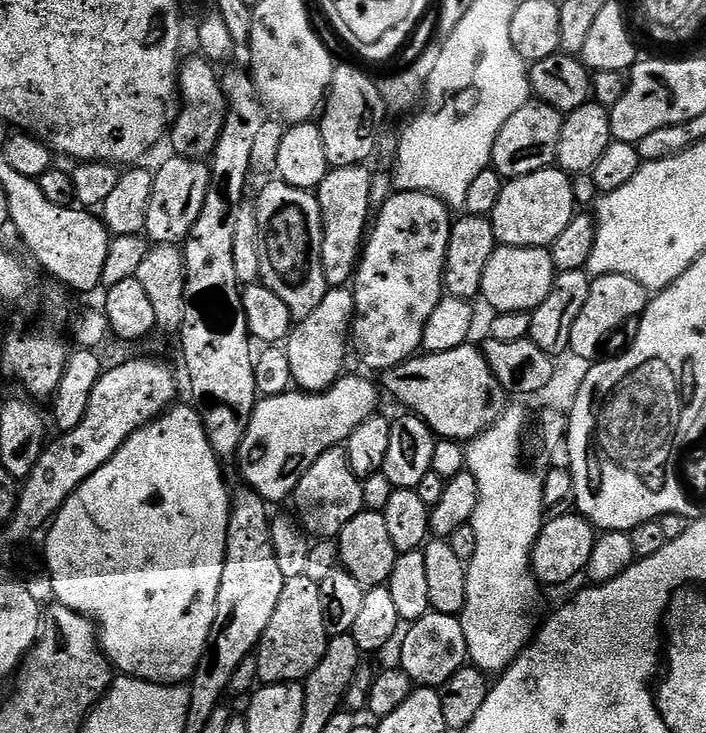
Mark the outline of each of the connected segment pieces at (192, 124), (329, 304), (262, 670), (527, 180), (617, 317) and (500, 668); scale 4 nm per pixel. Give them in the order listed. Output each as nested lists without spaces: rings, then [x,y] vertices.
[[[195,54],[180,65],[180,98],[182,107],[179,109],[175,124],[170,129],[172,152],[184,156],[188,160],[207,161],[212,151],[218,146],[218,134],[222,134],[222,126],[226,122],[228,103],[220,85],[217,69],[203,55]]]
[[[349,287],[329,288],[321,305],[299,321],[286,340],[292,378],[297,387],[307,392],[324,392],[341,374],[350,340],[351,319],[355,315],[355,300]]]
[[[307,574],[285,579],[282,598],[278,598],[270,624],[254,651],[258,664],[257,681],[265,685],[295,684],[307,680],[314,666],[322,662],[329,639],[326,622],[322,622],[320,582]]]
[[[553,166],[507,181],[490,219],[497,245],[506,248],[548,248],[554,238],[566,230],[570,218],[577,211],[572,176]]]
[[[606,274],[597,276],[590,286],[590,298],[586,298],[586,306],[582,306],[574,327],[570,329],[570,352],[580,360],[592,362],[601,355],[600,347],[623,326],[627,320],[635,321],[643,316],[648,307],[650,293],[643,288],[634,278],[626,274]]]
[[[509,403],[504,413],[485,432],[466,444],[466,468],[478,482],[478,506],[470,521],[470,529],[476,535],[476,549],[472,552],[472,560],[470,556],[466,564],[468,585],[460,621],[466,634],[471,667],[479,668],[485,674],[505,672],[528,647],[538,624],[538,620],[535,620],[538,581],[532,573],[532,551],[538,534],[544,529],[546,513],[543,479],[524,468],[520,461],[520,443],[524,440],[524,423],[527,420],[528,412],[522,405]]]

